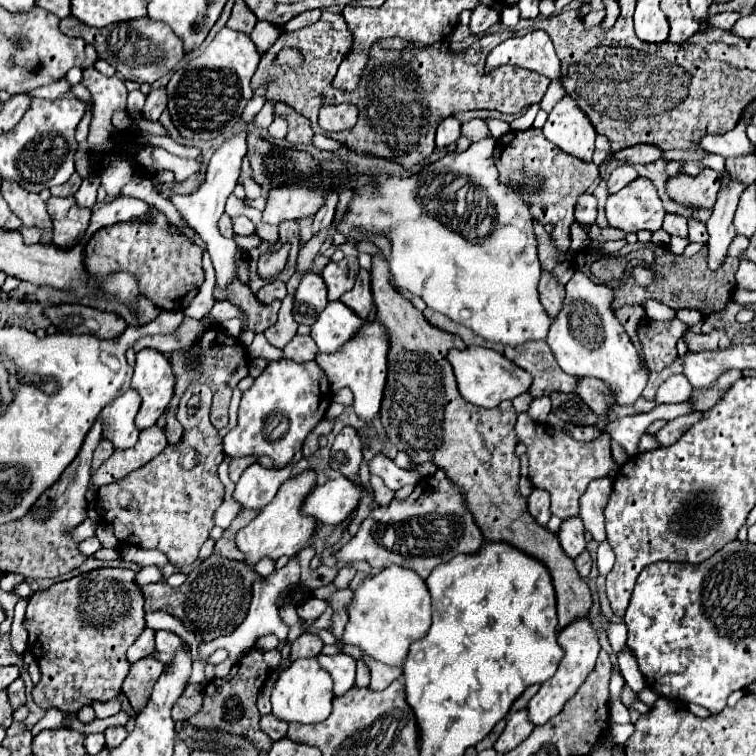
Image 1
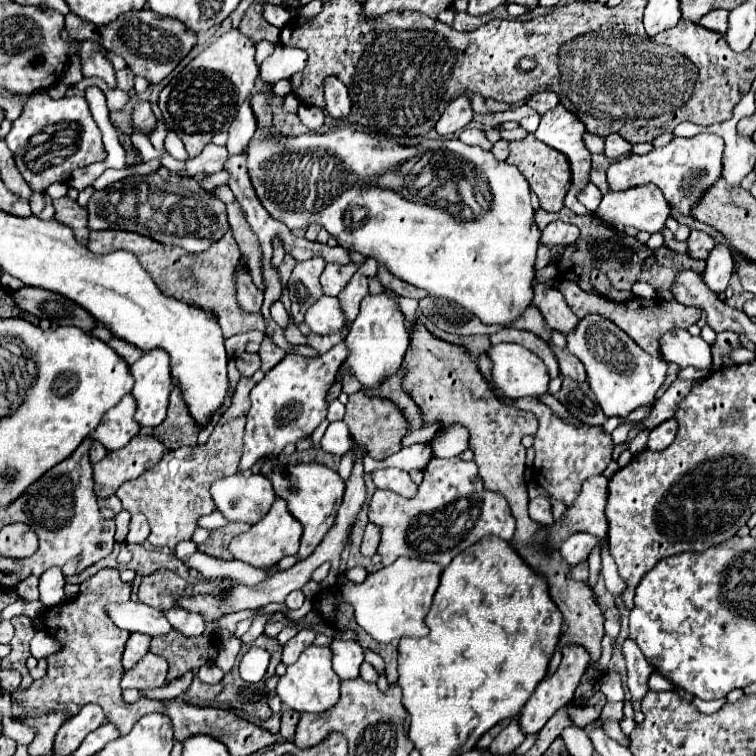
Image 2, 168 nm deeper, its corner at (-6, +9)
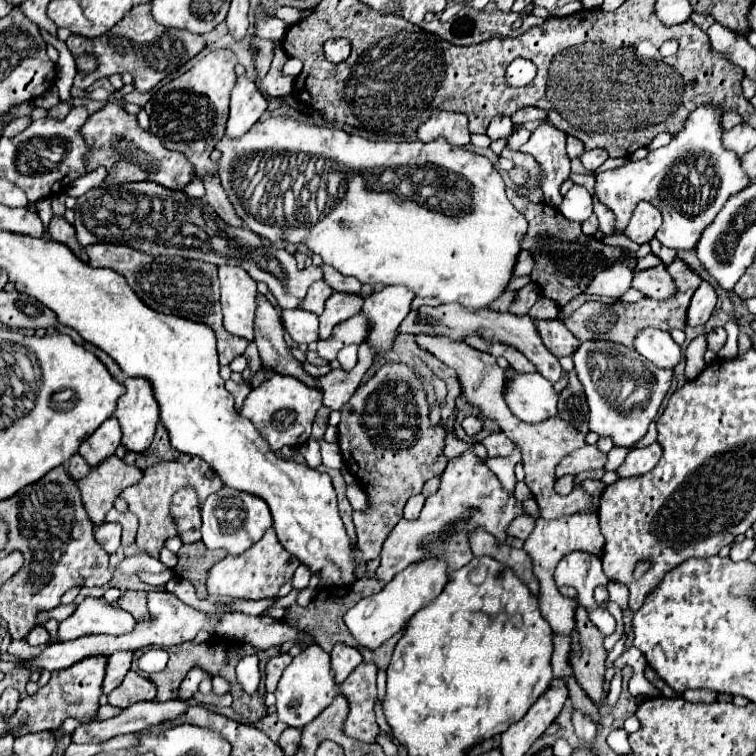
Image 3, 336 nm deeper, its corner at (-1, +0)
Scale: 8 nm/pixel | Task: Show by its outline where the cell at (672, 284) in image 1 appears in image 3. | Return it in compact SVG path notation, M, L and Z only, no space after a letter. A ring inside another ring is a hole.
M510 188L506 189L506 195L512 201L512 205L520 213L526 215L526 219L530 223L530 229L522 241L522 247L524 249L538 247L534 253L536 267L530 273L530 277L542 289L542 295L556 301L558 307L564 307L574 295L582 293L588 287L588 283L594 279L594 275L598 275L600 271L610 267L610 263L622 261L622 247L612 247L612 245L606 245L602 239L596 239L592 235L584 235L580 231L580 223L568 221L554 207L550 207L545 202L533 203ZM584 263L586 263L586 267L584 267ZM580 275L590 275L590 277L584 279Z

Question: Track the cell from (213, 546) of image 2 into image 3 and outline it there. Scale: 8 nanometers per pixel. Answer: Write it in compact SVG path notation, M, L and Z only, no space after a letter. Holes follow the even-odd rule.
M202 541L182 545L178 551L178 565L174 567L176 577L192 581L196 587L196 595L200 599L206 597L206 575L214 563L222 559L224 551L210 551Z

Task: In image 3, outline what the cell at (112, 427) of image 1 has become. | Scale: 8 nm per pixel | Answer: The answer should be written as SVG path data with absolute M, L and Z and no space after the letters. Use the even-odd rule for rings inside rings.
M110 417L106 419L78 449L78 453L92 465L96 467L110 455L114 455L116 447L122 441L122 431L118 427L118 419Z

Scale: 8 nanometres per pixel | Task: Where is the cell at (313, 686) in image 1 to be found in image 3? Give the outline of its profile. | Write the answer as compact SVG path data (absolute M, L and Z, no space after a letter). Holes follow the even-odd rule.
M318 645L306 647L284 669L282 679L278 681L278 689L274 691L274 695L276 695L276 709L278 709L276 713L278 713L280 721L284 721L290 727L300 727L300 729L304 725L308 725L336 697L336 683L334 683L332 671L330 671L330 655Z

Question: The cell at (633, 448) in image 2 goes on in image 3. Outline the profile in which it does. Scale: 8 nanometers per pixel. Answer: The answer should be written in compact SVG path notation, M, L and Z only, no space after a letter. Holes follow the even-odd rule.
M614 447L614 449L608 453L606 471L614 471L614 469L618 469L618 467L624 463L624 459L626 459L628 453L630 453L630 451L626 451L624 447Z

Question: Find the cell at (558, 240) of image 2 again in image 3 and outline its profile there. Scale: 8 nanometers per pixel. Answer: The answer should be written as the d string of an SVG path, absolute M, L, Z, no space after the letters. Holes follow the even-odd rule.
M524 249L524 251L520 251L518 257L520 257L520 259L518 259L518 265L516 265L516 277L528 275L528 273L534 269L534 265L536 265L532 251L526 251L526 249Z

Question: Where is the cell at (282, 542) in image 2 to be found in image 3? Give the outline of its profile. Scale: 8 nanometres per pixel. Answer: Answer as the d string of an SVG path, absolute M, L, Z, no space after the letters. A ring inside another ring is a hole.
M274 527L266 529L264 537L254 543L254 547L246 549L242 555L226 555L222 561L218 561L210 573L208 573L208 593L210 595L222 595L222 597L234 597L234 599L266 599L276 597L278 587L290 579L298 567L298 559L290 555L282 543L278 543L278 537L274 535Z

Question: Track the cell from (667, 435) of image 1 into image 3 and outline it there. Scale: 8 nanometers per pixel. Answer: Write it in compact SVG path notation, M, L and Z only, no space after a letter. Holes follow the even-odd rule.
M652 443L648 447L640 447L640 449L632 449L626 457L626 461L618 467L618 475L620 477L634 477L634 475L644 475L650 469L654 469L654 465L660 461L662 457L662 445L660 443Z

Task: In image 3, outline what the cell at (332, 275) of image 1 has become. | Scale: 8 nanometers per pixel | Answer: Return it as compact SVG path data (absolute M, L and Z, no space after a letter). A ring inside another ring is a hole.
M318 281L318 283L312 283L310 289L308 289L308 295L304 299L304 303L300 305L302 309L310 311L310 313L316 313L316 315L322 315L324 311L324 305L326 305L326 297L330 297L332 291L328 287L326 281Z

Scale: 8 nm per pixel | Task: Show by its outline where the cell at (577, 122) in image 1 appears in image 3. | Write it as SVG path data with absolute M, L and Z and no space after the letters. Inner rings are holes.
M544 121L532 131L530 139L520 147L522 153L530 153L542 167L542 191L544 201L550 207L560 207L562 193L560 187L570 175L570 157L566 153L566 133L556 129L552 123Z

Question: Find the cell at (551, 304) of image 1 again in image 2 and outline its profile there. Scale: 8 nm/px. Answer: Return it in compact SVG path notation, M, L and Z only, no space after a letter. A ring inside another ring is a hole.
M537 284L533 304L541 310L545 322L551 330L557 330L561 334L569 334L575 330L579 320L575 318L573 310L563 302L563 296L559 294L557 288Z

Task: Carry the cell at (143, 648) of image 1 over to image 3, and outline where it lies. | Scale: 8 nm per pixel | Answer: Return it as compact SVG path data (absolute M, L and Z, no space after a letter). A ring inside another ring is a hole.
M116 651L114 655L110 655L110 659L108 659L108 667L106 667L104 685L102 685L102 689L104 689L106 695L122 683L122 679L124 679L126 673L130 671L132 657L134 657L132 651Z

